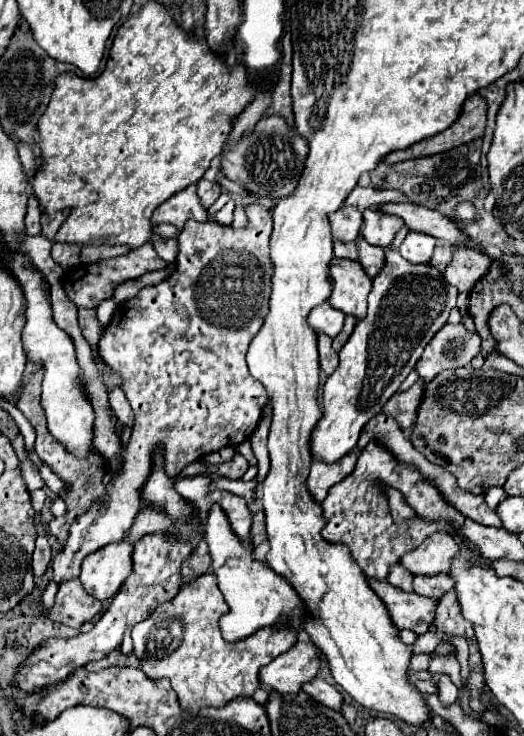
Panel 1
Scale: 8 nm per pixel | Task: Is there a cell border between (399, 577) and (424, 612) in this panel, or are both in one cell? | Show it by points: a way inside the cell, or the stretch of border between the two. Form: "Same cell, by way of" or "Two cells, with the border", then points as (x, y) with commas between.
Two cells, with the border (387, 580), (388, 583), (391, 583), (394, 587), (399, 587), (400, 589), (402, 589), (402, 591), (407, 591), (408, 593), (415, 593)

